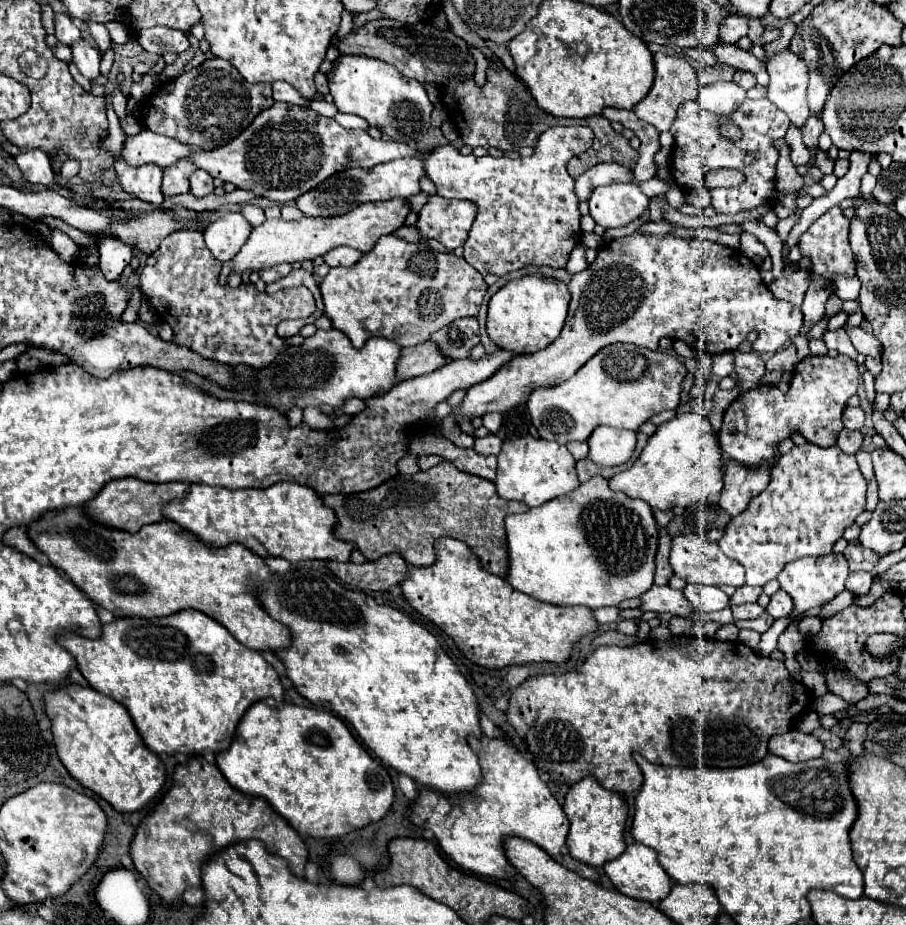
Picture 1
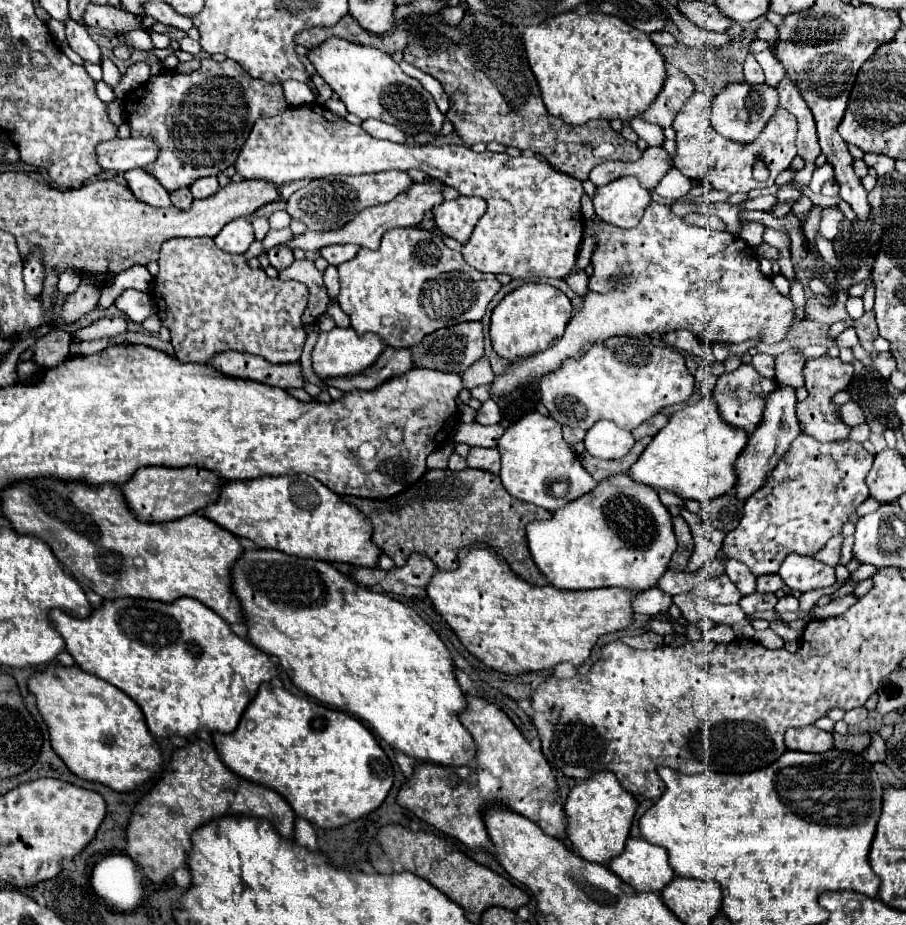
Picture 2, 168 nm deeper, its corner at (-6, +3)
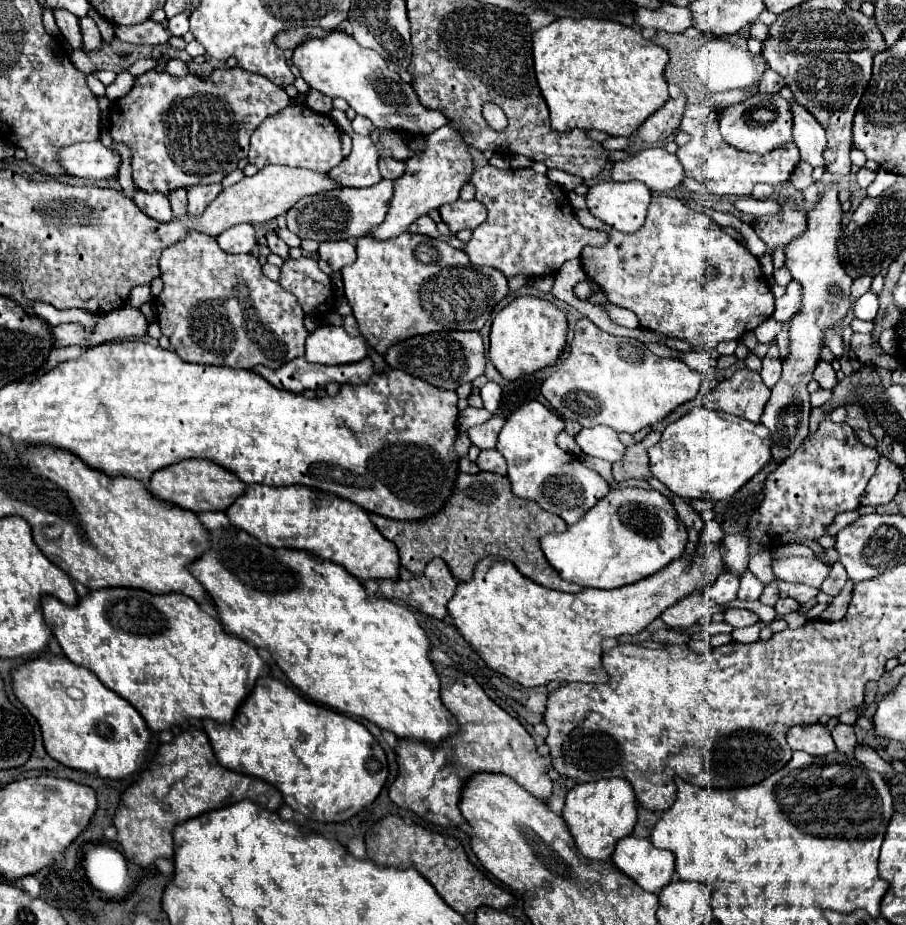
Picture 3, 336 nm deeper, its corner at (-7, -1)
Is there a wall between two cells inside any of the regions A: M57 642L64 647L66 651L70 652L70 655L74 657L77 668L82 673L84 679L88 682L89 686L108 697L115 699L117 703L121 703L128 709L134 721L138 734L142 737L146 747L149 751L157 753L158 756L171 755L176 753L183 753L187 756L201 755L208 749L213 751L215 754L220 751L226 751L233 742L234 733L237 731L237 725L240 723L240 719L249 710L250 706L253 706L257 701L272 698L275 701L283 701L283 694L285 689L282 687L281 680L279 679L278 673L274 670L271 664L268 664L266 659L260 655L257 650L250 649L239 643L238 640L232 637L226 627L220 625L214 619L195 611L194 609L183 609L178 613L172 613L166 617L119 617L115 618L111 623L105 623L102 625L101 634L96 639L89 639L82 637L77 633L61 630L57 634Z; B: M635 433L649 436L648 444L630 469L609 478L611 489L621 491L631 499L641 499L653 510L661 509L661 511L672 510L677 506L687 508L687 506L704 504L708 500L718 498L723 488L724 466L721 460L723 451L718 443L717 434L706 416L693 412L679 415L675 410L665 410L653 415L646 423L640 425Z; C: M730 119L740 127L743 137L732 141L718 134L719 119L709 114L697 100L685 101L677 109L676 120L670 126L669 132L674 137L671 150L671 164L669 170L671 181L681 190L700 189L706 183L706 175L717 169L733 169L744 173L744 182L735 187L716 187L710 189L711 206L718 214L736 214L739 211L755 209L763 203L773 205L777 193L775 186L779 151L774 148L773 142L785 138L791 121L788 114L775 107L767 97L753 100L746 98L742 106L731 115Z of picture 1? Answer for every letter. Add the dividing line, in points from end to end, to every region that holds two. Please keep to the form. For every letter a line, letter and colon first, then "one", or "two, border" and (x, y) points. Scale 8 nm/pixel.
A: one
B: two, border (677, 414), (663, 422), (649, 436)
C: one

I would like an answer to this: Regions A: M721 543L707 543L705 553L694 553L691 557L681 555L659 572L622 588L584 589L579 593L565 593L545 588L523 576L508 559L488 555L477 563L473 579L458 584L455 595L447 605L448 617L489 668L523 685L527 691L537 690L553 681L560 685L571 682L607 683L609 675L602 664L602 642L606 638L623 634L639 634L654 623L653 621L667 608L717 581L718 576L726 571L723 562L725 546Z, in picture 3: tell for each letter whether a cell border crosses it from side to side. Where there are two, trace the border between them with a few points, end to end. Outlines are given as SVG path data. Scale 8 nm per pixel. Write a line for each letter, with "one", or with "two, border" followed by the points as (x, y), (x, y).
A: one

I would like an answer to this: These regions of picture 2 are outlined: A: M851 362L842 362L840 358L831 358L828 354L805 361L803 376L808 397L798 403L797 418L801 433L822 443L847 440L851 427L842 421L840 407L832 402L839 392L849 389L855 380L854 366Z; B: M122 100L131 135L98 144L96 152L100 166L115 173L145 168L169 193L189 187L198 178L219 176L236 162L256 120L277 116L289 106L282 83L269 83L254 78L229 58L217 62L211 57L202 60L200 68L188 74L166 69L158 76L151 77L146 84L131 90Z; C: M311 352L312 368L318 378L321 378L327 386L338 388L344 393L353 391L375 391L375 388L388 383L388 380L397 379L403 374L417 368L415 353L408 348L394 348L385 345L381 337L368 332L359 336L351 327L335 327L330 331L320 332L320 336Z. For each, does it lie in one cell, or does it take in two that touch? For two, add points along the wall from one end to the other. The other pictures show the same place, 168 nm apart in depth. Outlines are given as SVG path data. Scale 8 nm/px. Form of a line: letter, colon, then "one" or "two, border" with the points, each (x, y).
A: one
B: two, border (130, 135), (150, 136), (158, 145), (157, 158), (154, 162), (144, 167)
C: two, border (385, 345), (380, 357), (361, 374), (346, 378), (331, 378), (324, 381)

